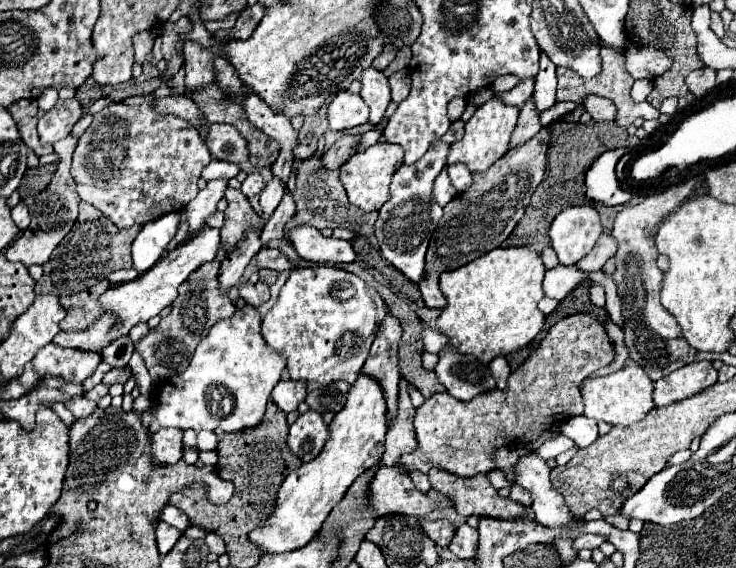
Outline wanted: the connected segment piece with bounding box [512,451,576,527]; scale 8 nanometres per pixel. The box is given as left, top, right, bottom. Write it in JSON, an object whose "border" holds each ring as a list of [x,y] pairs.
{"border":[[[530,451],[522,455],[514,467],[514,481],[522,485],[532,495],[532,509],[538,523],[546,527],[564,527],[574,525],[574,517],[570,517],[568,507],[562,503],[562,495],[556,493],[550,485],[550,467],[536,453]]]}

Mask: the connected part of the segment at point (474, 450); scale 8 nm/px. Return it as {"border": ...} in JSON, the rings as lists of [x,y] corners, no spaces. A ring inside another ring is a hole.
{"border":[[[572,315],[560,319],[540,341],[538,349],[520,365],[510,377],[506,391],[494,389],[492,393],[484,393],[482,397],[474,397],[474,401],[458,401],[450,397],[448,393],[438,393],[428,397],[418,409],[414,417],[414,431],[418,447],[410,455],[402,455],[398,461],[398,469],[404,473],[420,471],[428,473],[430,469],[444,469],[458,477],[472,477],[478,473],[486,473],[494,469],[494,451],[506,443],[510,443],[512,437],[526,433],[528,429],[550,429],[568,417],[582,415],[584,401],[580,395],[578,385],[590,377],[600,367],[606,367],[614,361],[614,347],[610,339],[606,337],[604,327],[592,317],[592,315]]]}

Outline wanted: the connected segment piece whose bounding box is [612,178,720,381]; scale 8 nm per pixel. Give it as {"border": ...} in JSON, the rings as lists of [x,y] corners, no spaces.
{"border":[[[691,178],[668,187],[662,193],[648,195],[642,203],[622,209],[612,229],[612,237],[616,237],[616,243],[618,243],[614,279],[618,283],[618,297],[622,299],[624,343],[628,349],[628,357],[636,365],[640,365],[654,381],[688,363],[694,363],[700,359],[708,359],[708,361],[720,359],[718,353],[698,353],[696,349],[690,349],[674,317],[660,305],[662,271],[656,267],[656,255],[658,255],[656,245],[646,233],[646,229],[654,231],[660,219],[668,215],[674,207],[678,207],[690,195],[694,185],[696,185],[696,179]]]}

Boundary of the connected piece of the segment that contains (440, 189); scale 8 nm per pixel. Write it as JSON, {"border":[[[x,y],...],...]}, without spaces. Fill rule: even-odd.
{"border":[[[438,175],[438,179],[434,181],[434,191],[432,191],[432,197],[438,205],[446,205],[452,197],[456,195],[456,189],[452,187],[448,175]]]}

